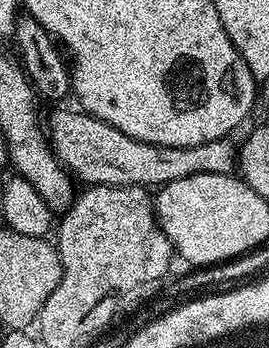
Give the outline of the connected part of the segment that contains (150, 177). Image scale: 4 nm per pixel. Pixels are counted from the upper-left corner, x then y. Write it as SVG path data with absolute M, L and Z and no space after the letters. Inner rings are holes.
M57 107L53 114L49 117L49 125L47 124L47 140L52 148L54 155L58 161L69 170L70 174L78 182L85 181L86 186L90 185L143 185L146 187L160 187L167 183L175 183L175 179L187 179L187 175L223 175L224 173L232 174L235 166L239 161L239 149L236 144L232 145L229 137L220 137L211 143L199 143L195 147L163 147L155 143L143 143L139 139L131 139L131 135L123 135L123 131L119 131L119 127L111 127L111 123L103 123L103 119L95 119L89 113L84 111L76 111L77 113L68 113L67 110L61 109L65 107Z

